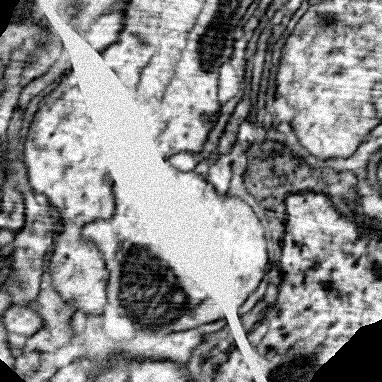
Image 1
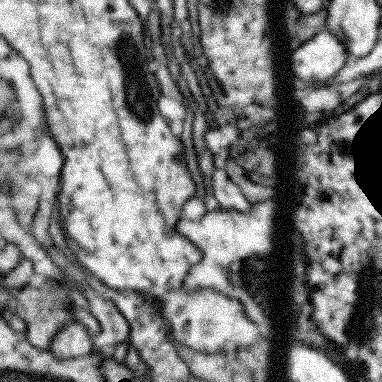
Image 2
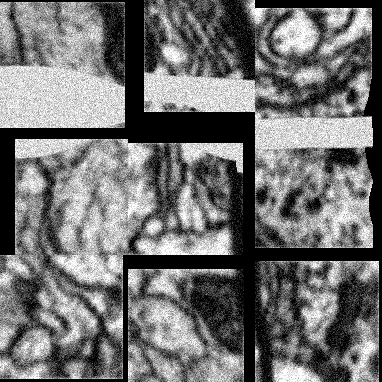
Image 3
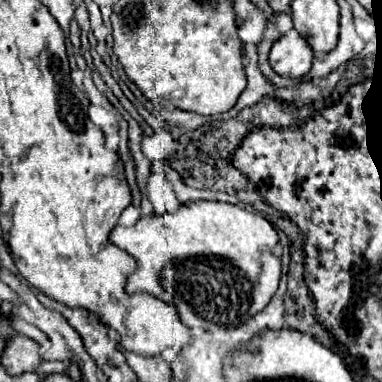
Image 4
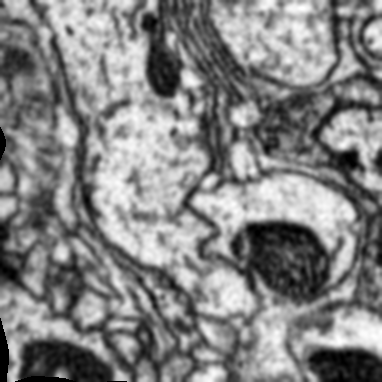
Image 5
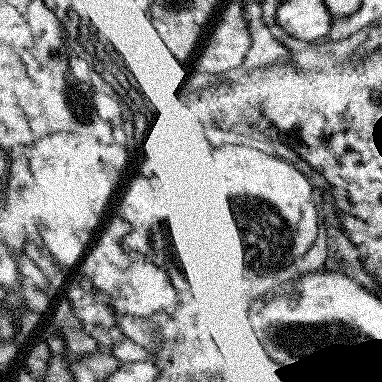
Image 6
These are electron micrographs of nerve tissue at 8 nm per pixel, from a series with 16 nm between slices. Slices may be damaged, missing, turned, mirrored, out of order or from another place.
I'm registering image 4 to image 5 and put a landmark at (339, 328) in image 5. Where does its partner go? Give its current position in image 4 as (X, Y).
(269, 352)

